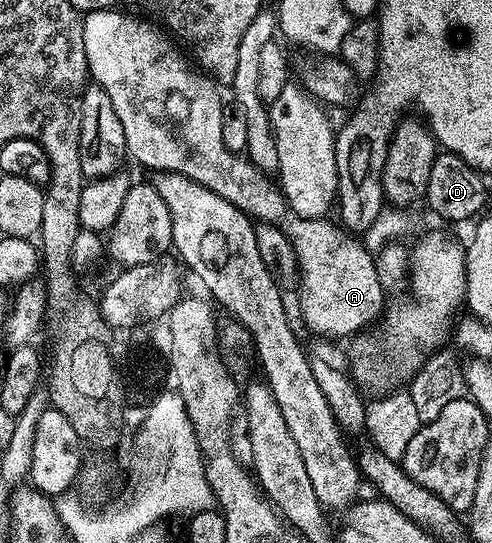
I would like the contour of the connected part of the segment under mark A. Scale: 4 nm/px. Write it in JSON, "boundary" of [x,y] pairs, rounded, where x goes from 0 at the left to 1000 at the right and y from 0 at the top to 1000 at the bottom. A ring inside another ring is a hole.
{"boundary":[[[667,400],[650,401],[604,401],[598,407],[598,416],[587,424],[587,438],[596,444],[596,468],[604,473],[604,497],[612,503],[612,586],[620,591],[620,600],[632,613],[644,615],[636,619],[650,619],[661,626],[695,626],[707,624],[711,619],[724,617],[728,611],[740,610],[752,597],[764,595],[778,576],[778,565],[785,562],[787,547],[785,536],[776,529],[776,510],[764,505],[764,486],[760,483],[760,470],[750,464],[748,457],[734,446],[724,446],[724,436],[705,435],[705,425],[699,416],[687,413],[683,407],[667,409]]]}

